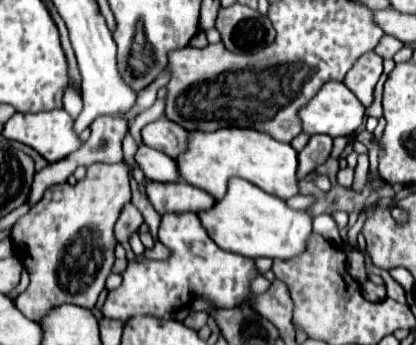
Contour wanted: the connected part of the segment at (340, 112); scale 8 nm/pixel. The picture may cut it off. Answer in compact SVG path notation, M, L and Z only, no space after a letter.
M326 82L320 92L300 110L304 132L350 136L364 122L362 102L348 90L344 82Z

